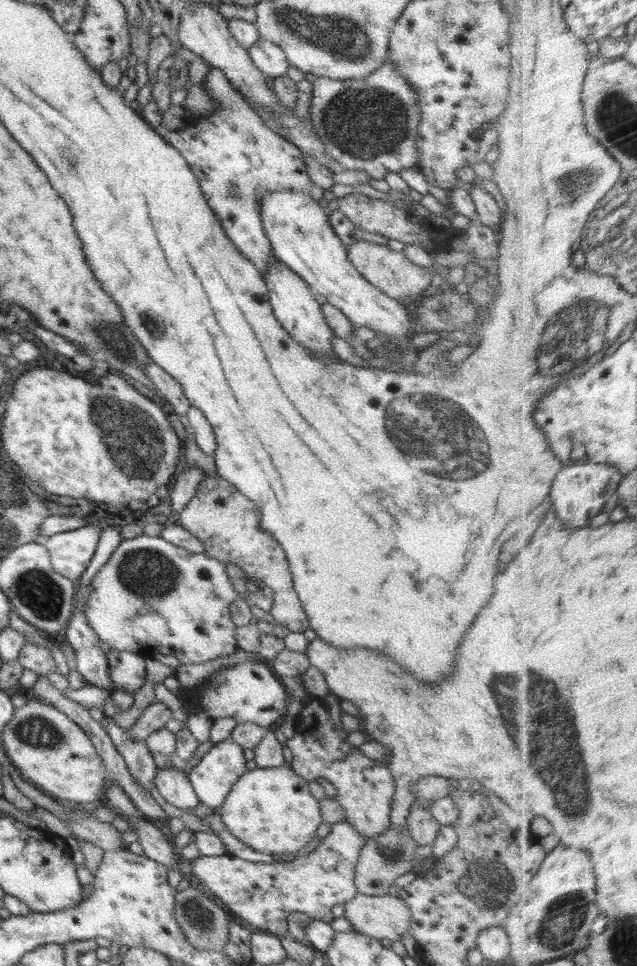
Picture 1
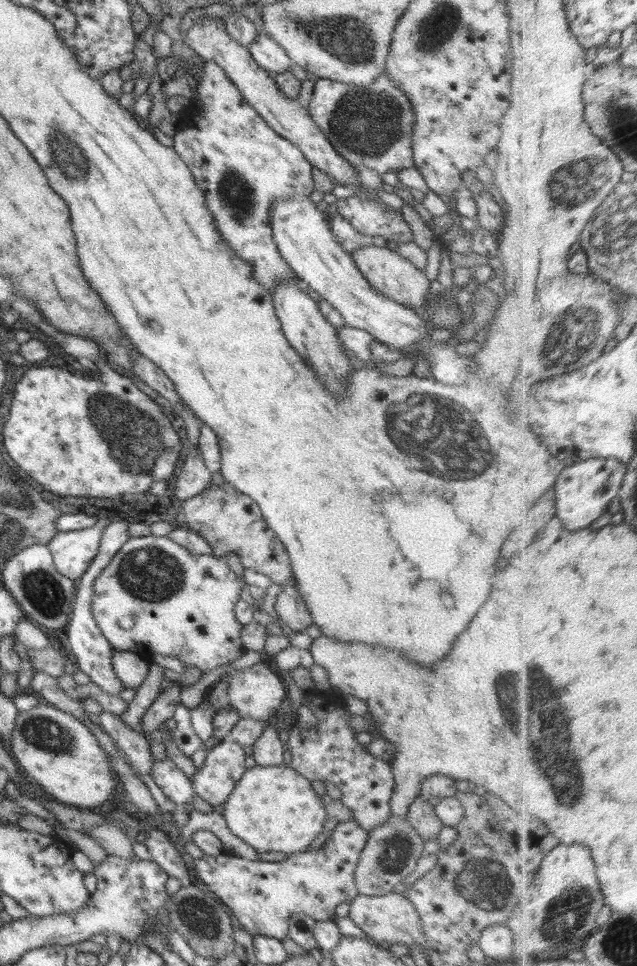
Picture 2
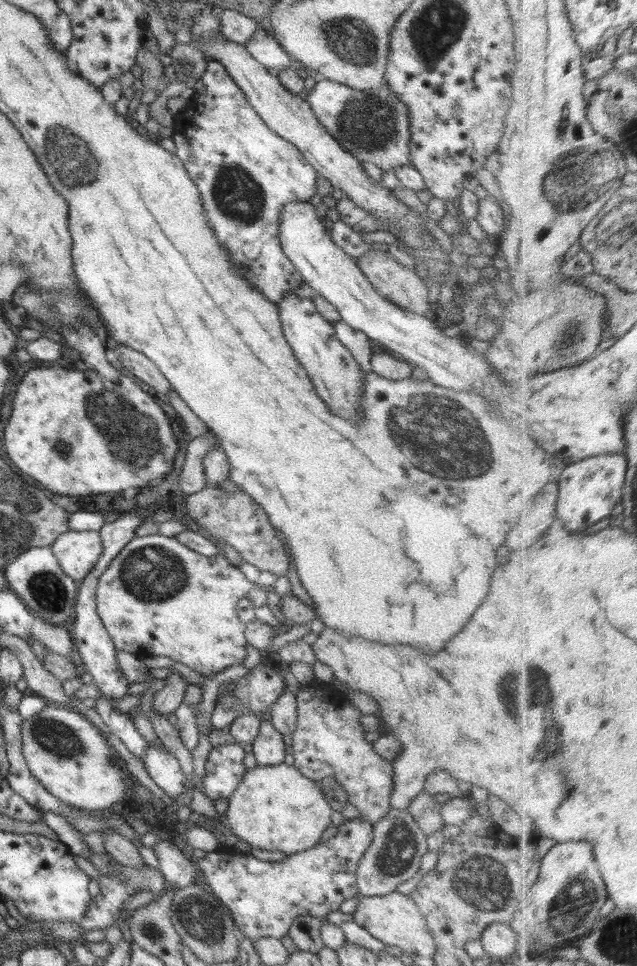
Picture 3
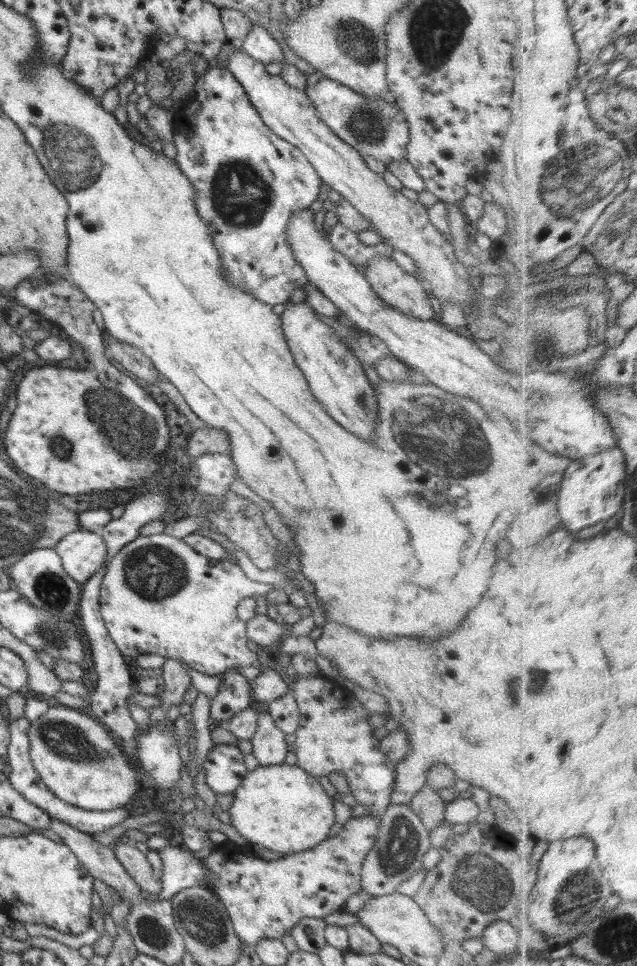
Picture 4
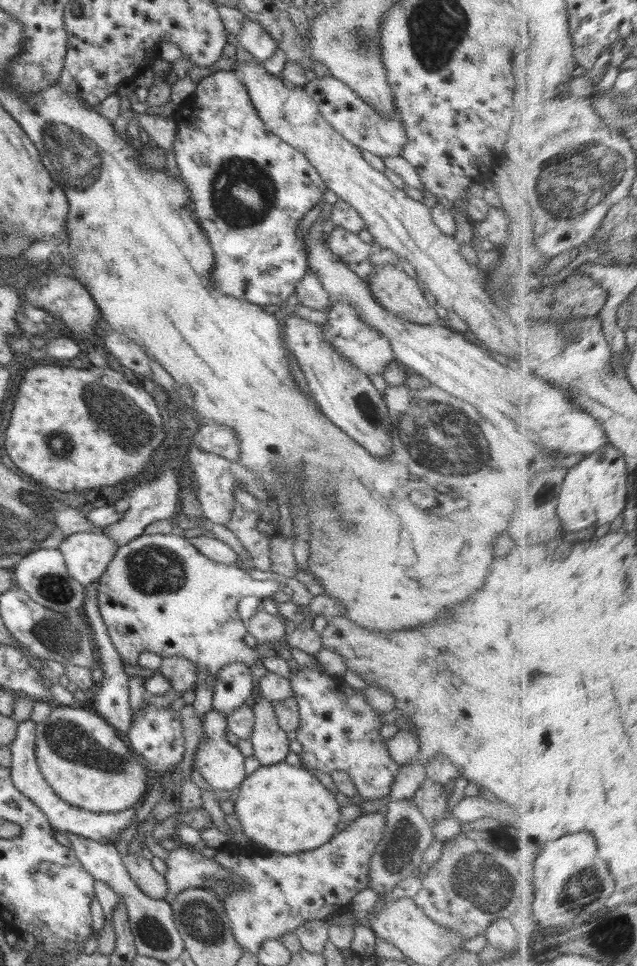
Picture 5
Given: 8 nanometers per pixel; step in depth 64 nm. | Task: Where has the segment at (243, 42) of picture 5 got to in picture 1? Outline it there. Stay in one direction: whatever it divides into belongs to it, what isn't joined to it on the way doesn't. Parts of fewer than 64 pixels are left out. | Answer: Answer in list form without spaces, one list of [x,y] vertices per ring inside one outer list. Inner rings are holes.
[[[259,38],[247,51],[264,76],[275,79],[287,74],[289,60],[285,52],[271,40]]]

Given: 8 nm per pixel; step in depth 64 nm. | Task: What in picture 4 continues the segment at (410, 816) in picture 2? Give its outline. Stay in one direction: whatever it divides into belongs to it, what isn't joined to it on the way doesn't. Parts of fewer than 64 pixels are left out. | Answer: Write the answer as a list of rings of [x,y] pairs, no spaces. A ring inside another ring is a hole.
[[[426,784],[416,792],[409,805],[429,831],[438,827],[445,820],[446,803],[442,800],[438,791]]]

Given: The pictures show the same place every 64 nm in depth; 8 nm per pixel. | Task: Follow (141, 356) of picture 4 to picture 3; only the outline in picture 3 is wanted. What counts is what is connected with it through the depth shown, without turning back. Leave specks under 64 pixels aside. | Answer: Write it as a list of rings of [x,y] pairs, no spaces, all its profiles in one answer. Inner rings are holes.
[[[116,343],[109,349],[109,354],[112,358],[119,360],[120,364],[129,370],[132,376],[141,380],[143,385],[151,386],[156,390],[156,393],[170,395],[171,384],[145,354],[129,346]]]

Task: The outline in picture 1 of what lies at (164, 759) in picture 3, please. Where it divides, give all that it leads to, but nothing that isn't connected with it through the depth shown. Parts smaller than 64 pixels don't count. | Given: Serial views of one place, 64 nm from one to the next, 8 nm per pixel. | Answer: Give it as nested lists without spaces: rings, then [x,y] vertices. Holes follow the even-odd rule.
[[[178,765],[157,768],[153,783],[168,804],[183,811],[192,812],[191,809],[200,803],[192,783]]]

